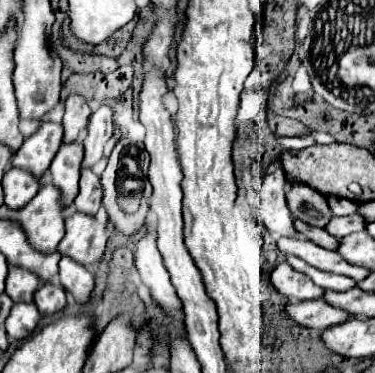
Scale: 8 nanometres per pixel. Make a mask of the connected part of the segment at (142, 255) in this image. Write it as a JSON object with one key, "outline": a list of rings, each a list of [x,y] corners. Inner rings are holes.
{"outline":[[[149,225],[149,235],[145,235],[135,245],[135,263],[141,273],[141,281],[149,287],[153,299],[167,311],[173,313],[179,307],[179,297],[169,281],[169,273],[163,265],[161,253],[155,245],[155,227]]]}

